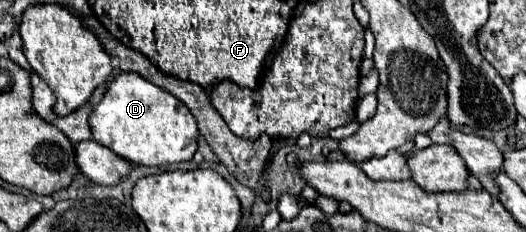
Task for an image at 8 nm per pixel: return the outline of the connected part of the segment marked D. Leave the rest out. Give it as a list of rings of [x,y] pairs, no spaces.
[[[120,73],[108,83],[102,101],[90,113],[92,139],[108,147],[132,165],[166,165],[190,161],[198,145],[198,127],[194,115],[184,103],[164,89],[152,85],[138,73]]]

